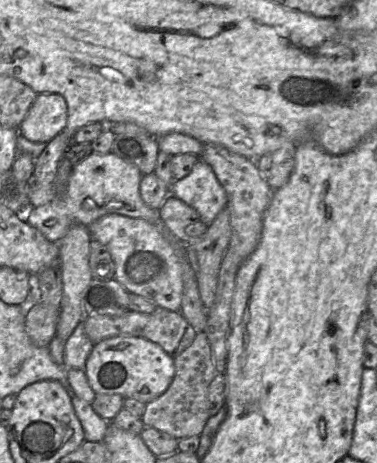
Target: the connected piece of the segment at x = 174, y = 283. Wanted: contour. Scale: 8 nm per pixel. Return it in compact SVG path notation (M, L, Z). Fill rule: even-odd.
M109 214L88 228L91 237L109 250L116 265L115 279L129 293L145 297L160 308L180 311L183 264L174 245L158 226L141 218Z

